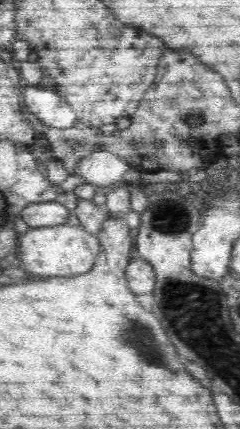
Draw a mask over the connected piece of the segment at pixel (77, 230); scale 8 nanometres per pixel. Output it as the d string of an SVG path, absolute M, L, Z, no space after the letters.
M73 223L29 228L18 241L17 255L20 265L34 277L63 277L87 271L100 249L96 234L89 233L82 226Z

